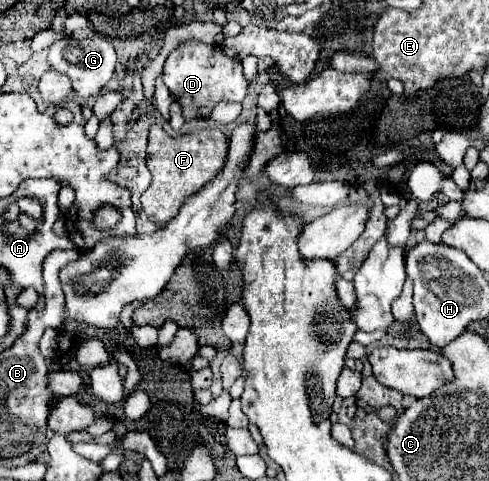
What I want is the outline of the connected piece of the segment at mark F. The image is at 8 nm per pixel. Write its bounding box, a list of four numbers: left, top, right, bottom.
[142,124,228,226]

